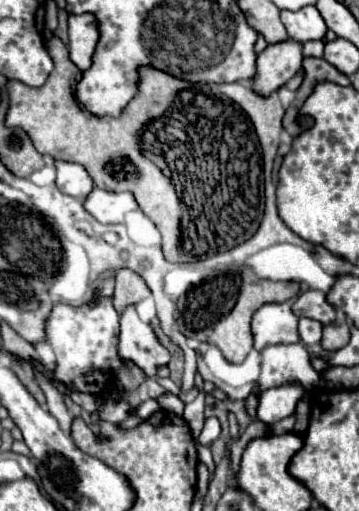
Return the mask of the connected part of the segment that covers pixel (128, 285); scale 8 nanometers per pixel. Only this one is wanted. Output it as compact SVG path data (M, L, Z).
M127 267L115 271L115 295L113 295L113 305L121 313L127 305L137 303L137 285L143 285L143 279L135 273L129 271Z

